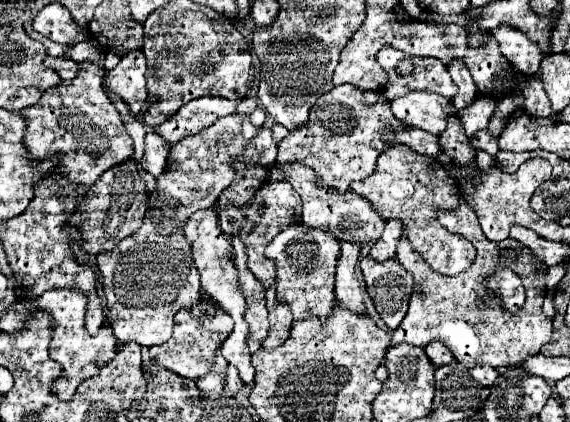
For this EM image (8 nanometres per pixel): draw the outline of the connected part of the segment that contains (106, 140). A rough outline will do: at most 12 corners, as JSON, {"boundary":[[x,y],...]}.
{"boundary":[[100,66],[46,90],[24,146],[74,188],[132,158]]}

